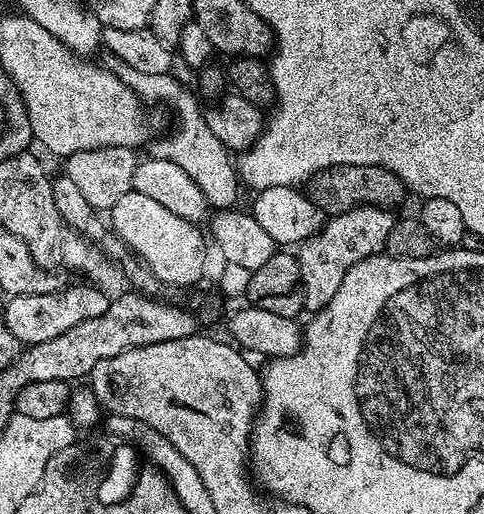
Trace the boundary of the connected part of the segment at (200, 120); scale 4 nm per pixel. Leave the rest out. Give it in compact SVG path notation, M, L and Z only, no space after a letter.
M106 49L100 52L99 63L103 69L115 75L117 79L121 79L144 102L150 103L157 99L171 105L175 113L177 131L157 140L149 151L150 156L172 161L187 172L187 175L203 191L210 208L217 211L234 208L238 204L236 201L239 189L241 190L238 170L232 158L230 161L227 148L215 137L207 125L204 108L197 101L198 96L193 91L192 94L172 72L149 74L137 71L134 67L128 66L121 57Z

